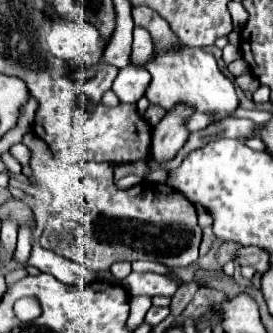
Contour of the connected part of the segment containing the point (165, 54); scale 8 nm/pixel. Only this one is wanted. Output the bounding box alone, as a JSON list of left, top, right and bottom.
[145,44,237,120]

